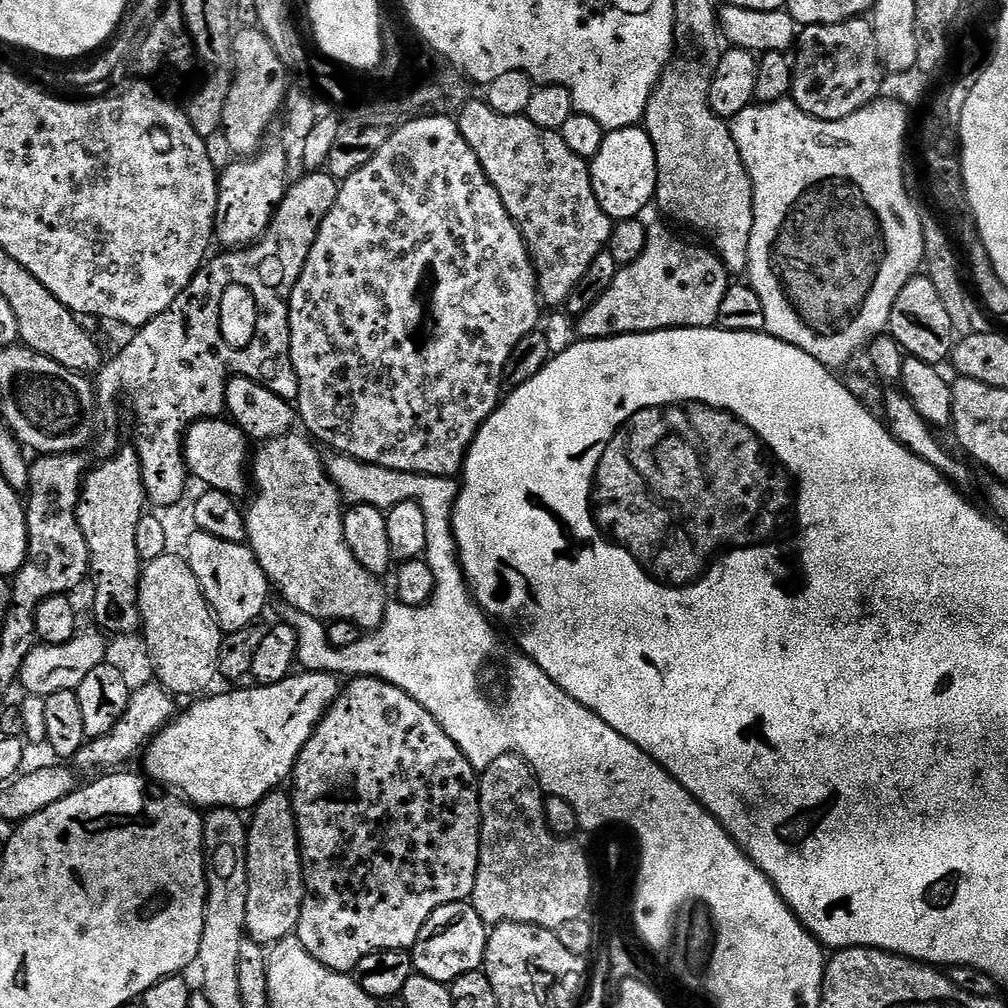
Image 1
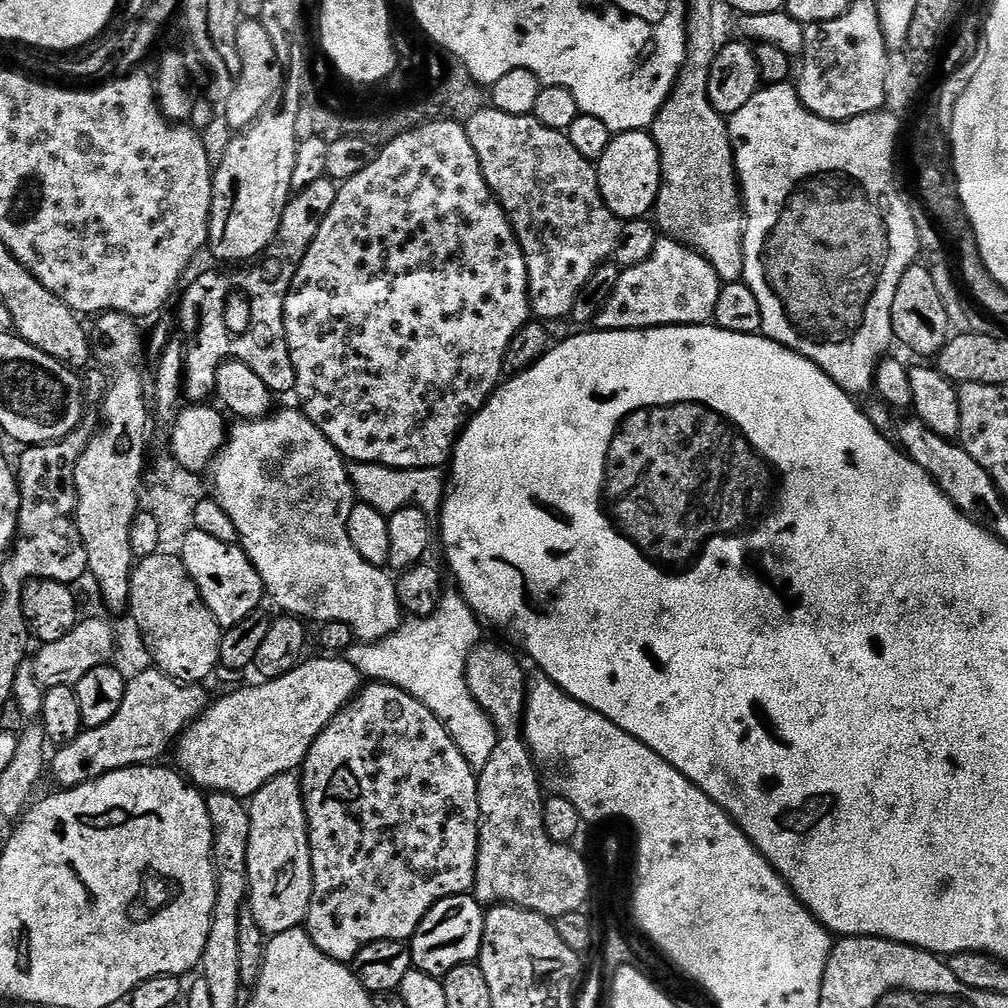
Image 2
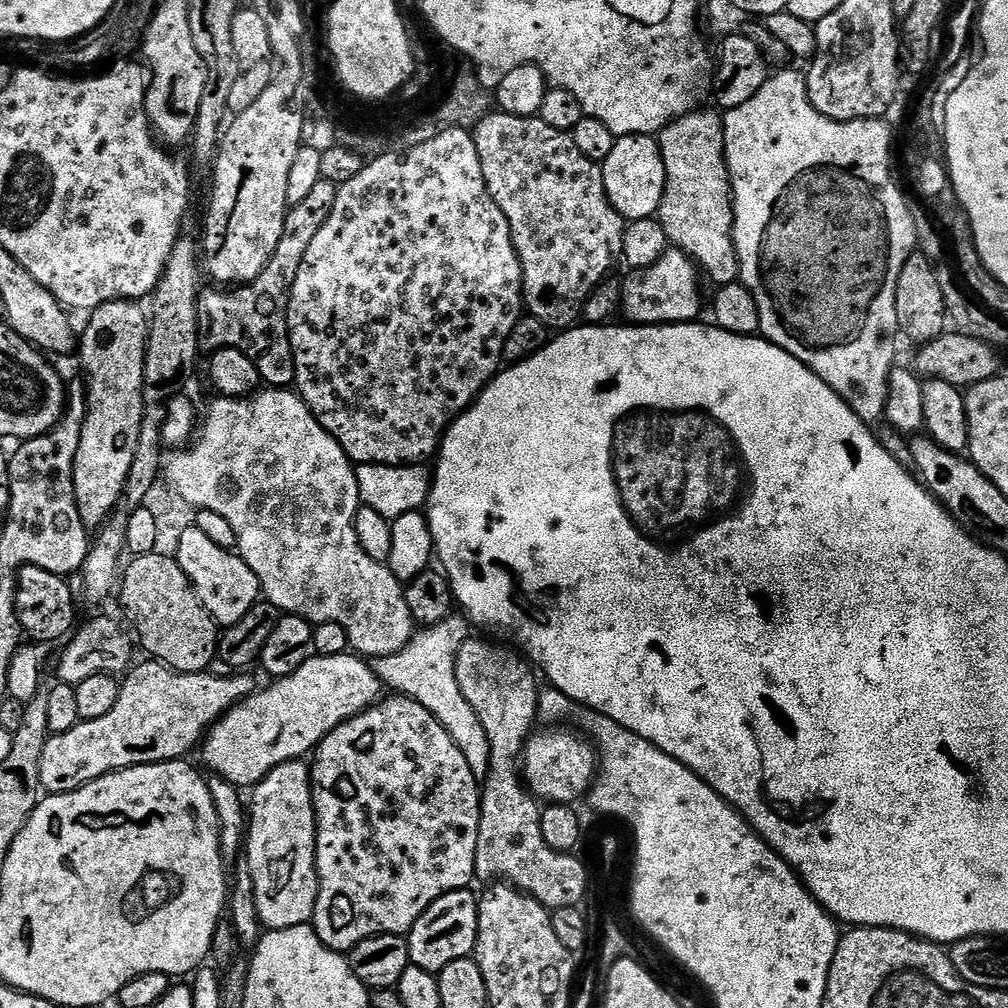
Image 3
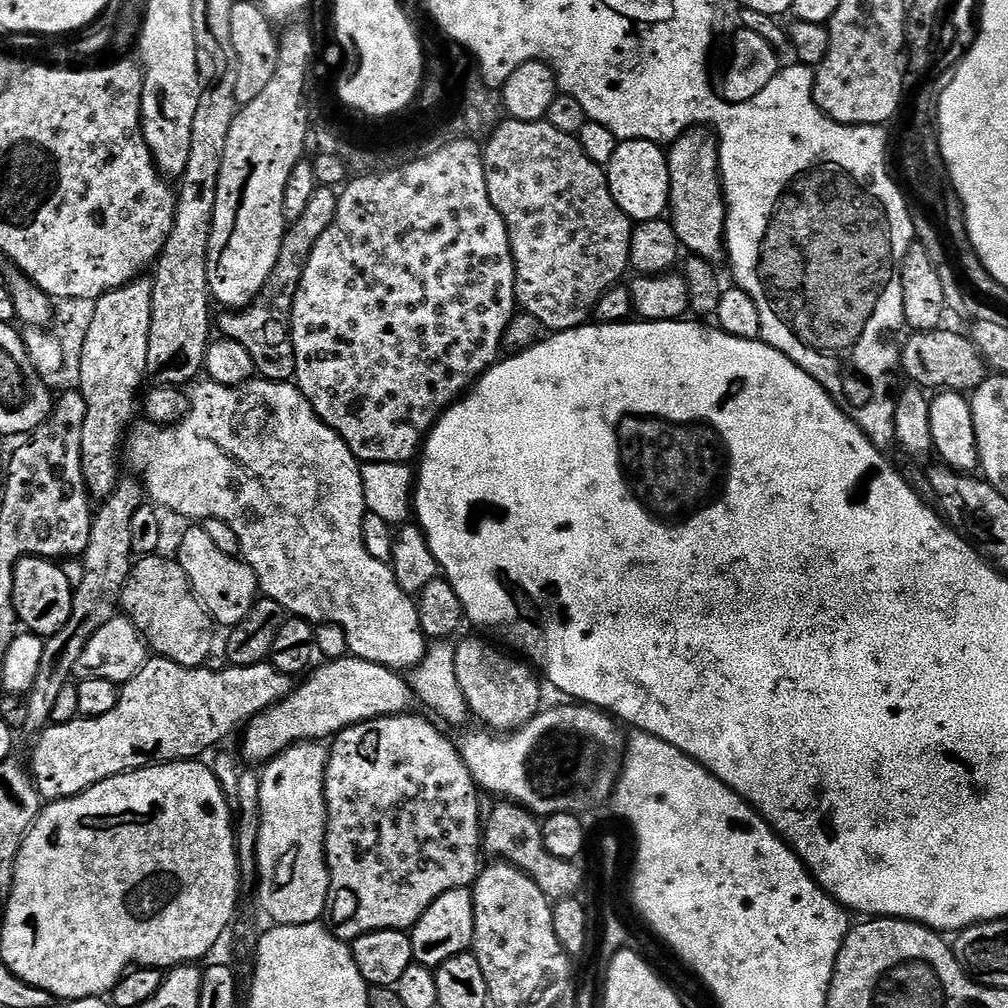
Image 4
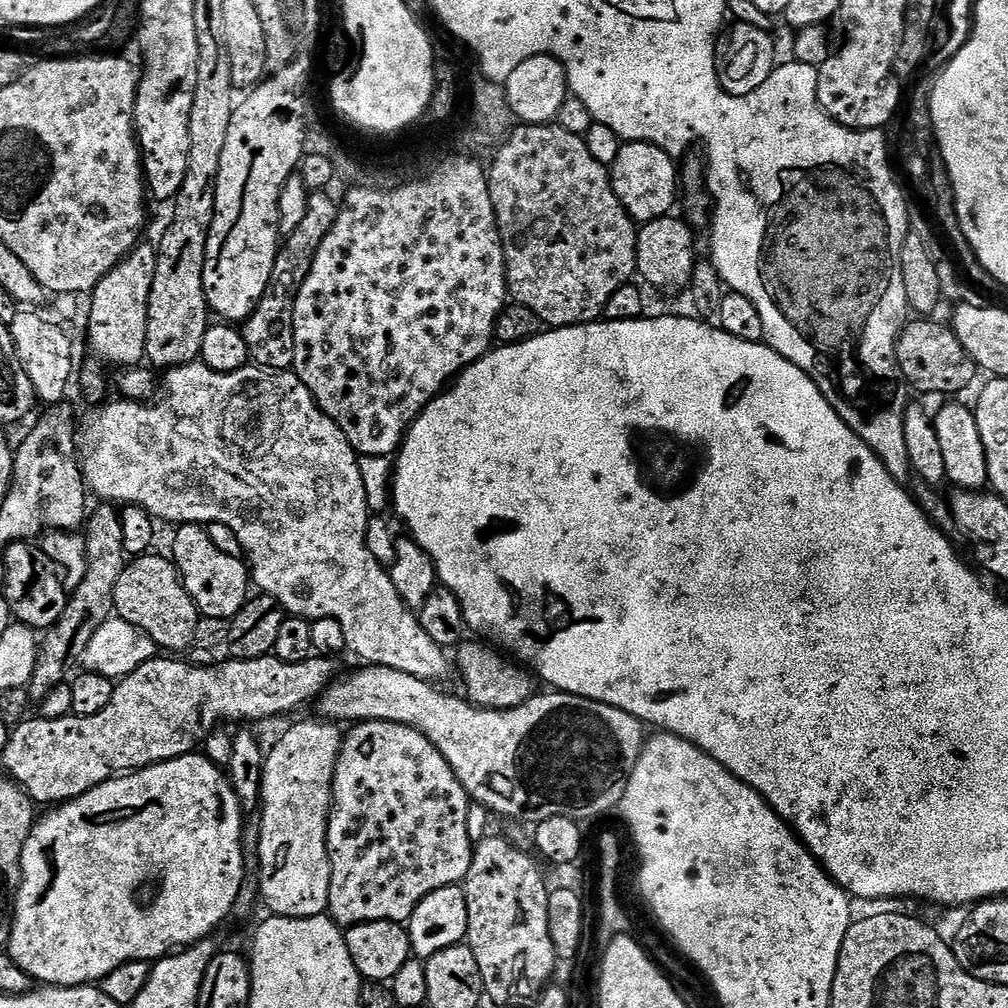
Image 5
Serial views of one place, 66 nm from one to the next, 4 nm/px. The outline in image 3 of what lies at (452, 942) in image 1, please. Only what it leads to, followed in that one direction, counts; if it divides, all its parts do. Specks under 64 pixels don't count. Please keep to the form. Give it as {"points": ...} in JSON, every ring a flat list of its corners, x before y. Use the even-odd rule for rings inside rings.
{"points":[[468,888,438,898,438,902,431,904,426,914,422,914,422,918,414,922,411,932,407,933,409,961,415,967,438,974,450,966,450,962,469,959,476,950,479,909,477,893]]}

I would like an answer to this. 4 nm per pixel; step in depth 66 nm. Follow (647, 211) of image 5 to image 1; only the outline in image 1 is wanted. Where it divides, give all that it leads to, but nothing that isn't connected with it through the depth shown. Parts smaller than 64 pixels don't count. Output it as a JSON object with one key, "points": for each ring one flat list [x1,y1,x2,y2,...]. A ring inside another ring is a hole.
{"points":[[643,127,619,128,616,132,608,132,598,154,591,160,590,167,592,169,594,194,598,198,602,210,611,216,613,221,619,222,639,217,640,211,647,204,653,203,656,195,656,155,654,154,654,146]]}

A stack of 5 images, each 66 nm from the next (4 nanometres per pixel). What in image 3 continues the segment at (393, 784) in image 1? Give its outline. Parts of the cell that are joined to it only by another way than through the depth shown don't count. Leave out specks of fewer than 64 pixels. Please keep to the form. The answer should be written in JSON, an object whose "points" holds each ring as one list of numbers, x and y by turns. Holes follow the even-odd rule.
{"points":[[392,694,392,697,381,699,379,702,372,705,364,712,359,712,353,720,347,720,345,724,340,724,331,732,319,748,315,749,314,757,316,761,311,761,310,767,312,770,312,797,314,798,314,806,316,807,316,873,320,879,320,893,316,899,314,906,314,914,310,921,313,928,315,928,318,938,322,938,322,942,330,950,335,952,349,953,353,948,356,948,362,942,366,942,375,936,404,936,411,932,414,922,418,922,418,918,422,918,422,914,426,914,426,910,434,902,438,902,438,898,442,898,451,892,457,892,463,888,468,888,471,881,475,881,475,854,478,849,478,832,479,832,479,818,480,818,480,797,482,784,478,779,478,773,470,770,470,762,466,762,466,754,462,754,462,750,454,742,454,738,450,738,450,734,445,728,440,725,438,718,434,718,434,714,430,714,430,710,426,710,426,706,422,706,417,700,409,700,403,694]]}

